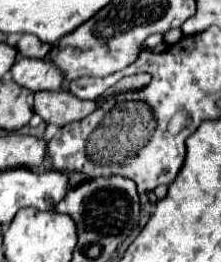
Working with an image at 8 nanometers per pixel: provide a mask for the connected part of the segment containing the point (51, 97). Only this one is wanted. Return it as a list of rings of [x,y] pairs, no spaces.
[[[39,91],[33,97],[35,115],[39,115],[45,123],[53,123],[59,127],[87,117],[95,111],[95,107],[95,101],[77,99],[69,91]]]

